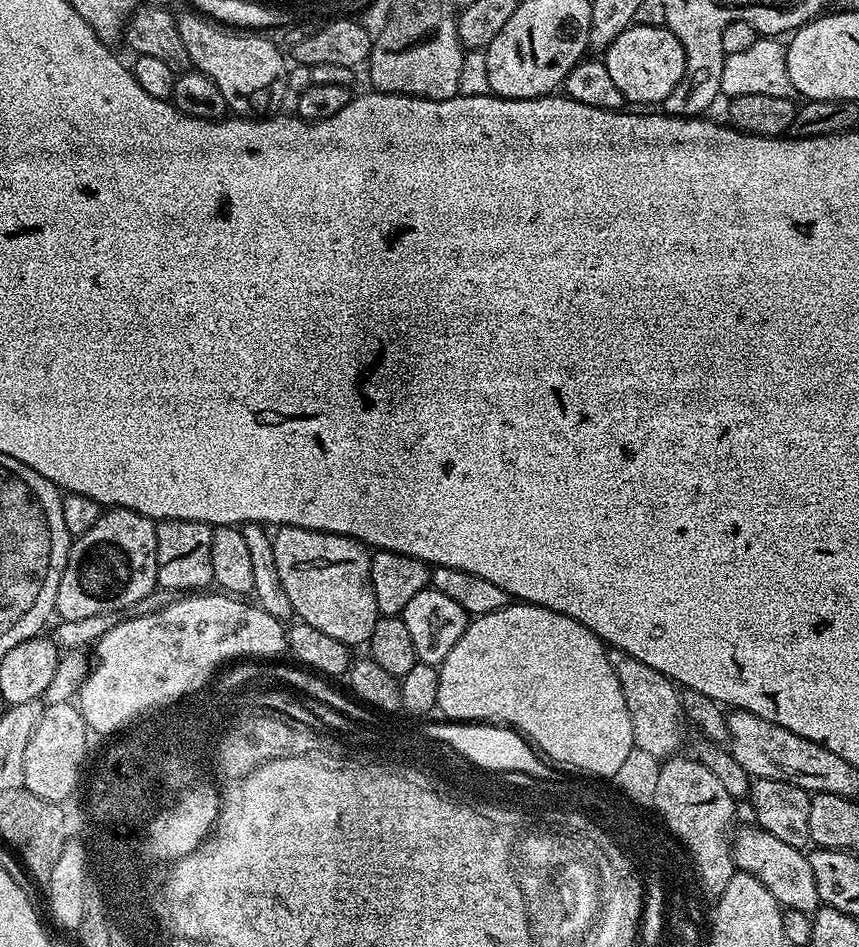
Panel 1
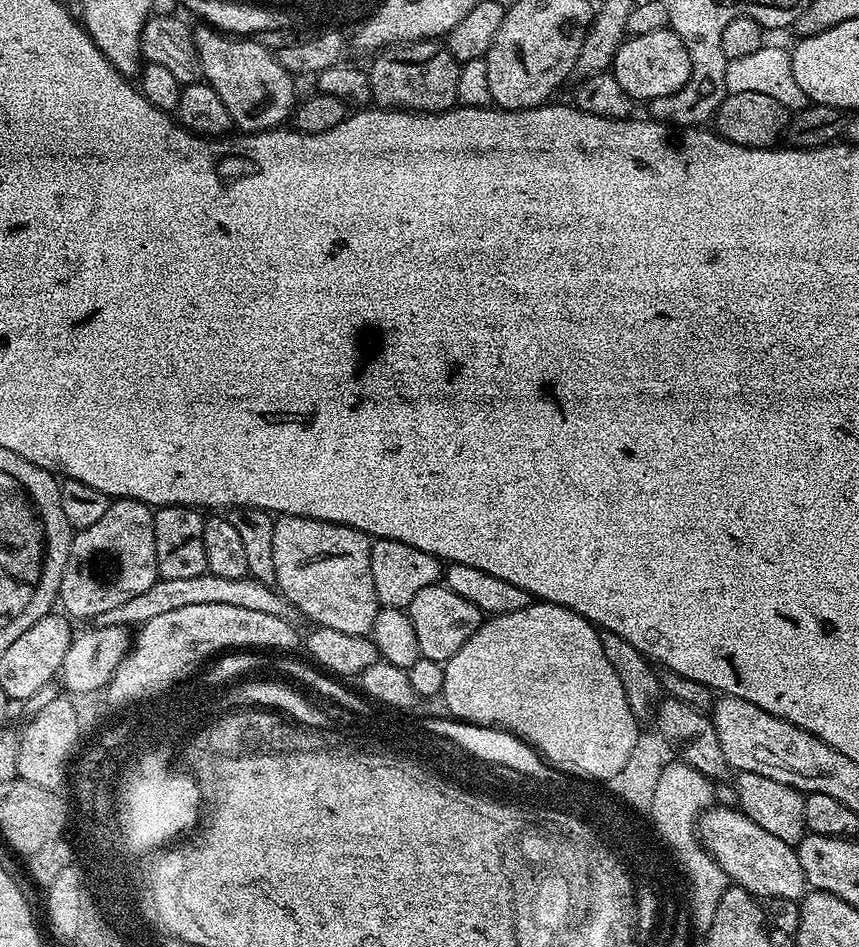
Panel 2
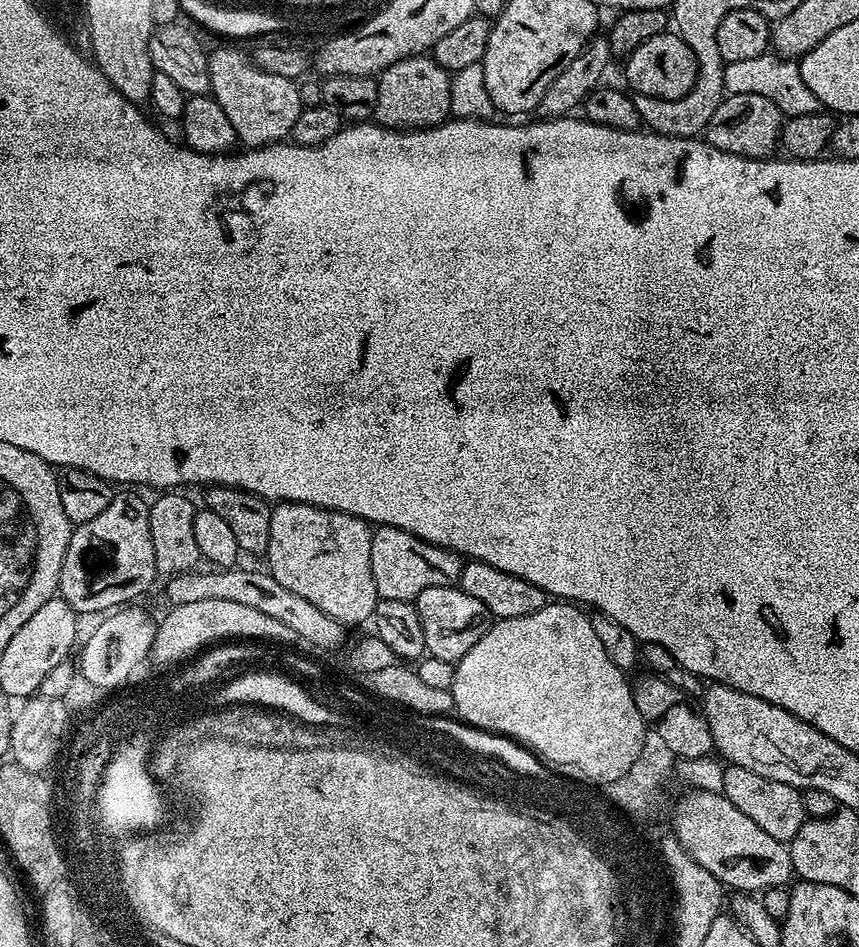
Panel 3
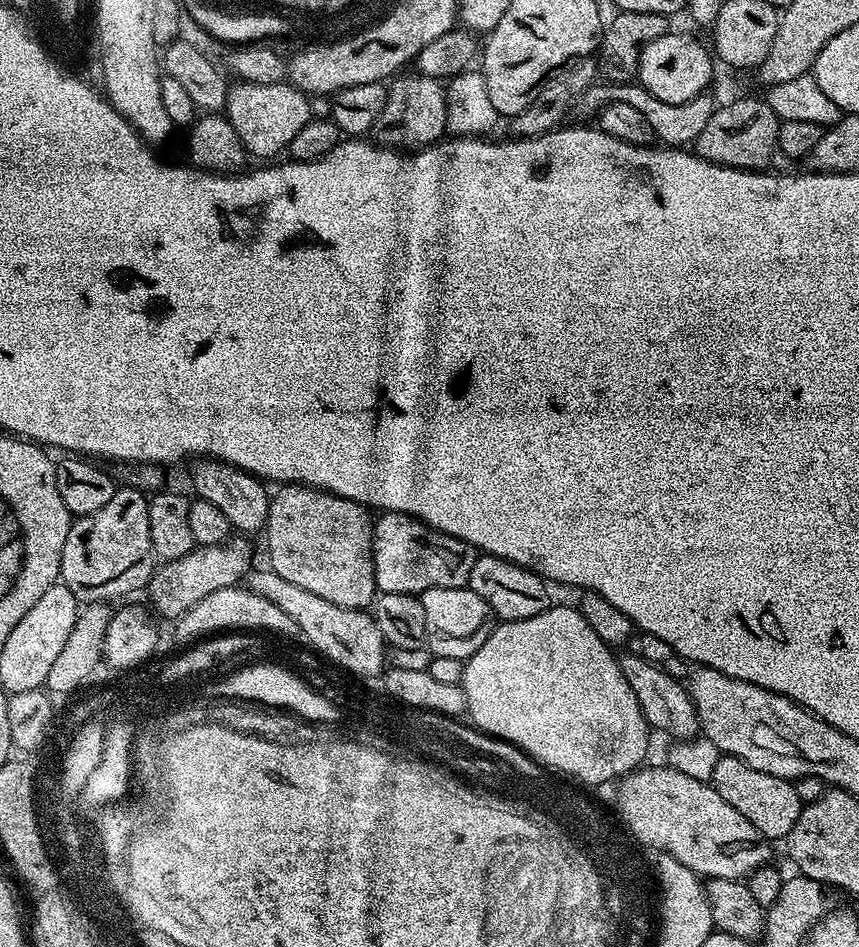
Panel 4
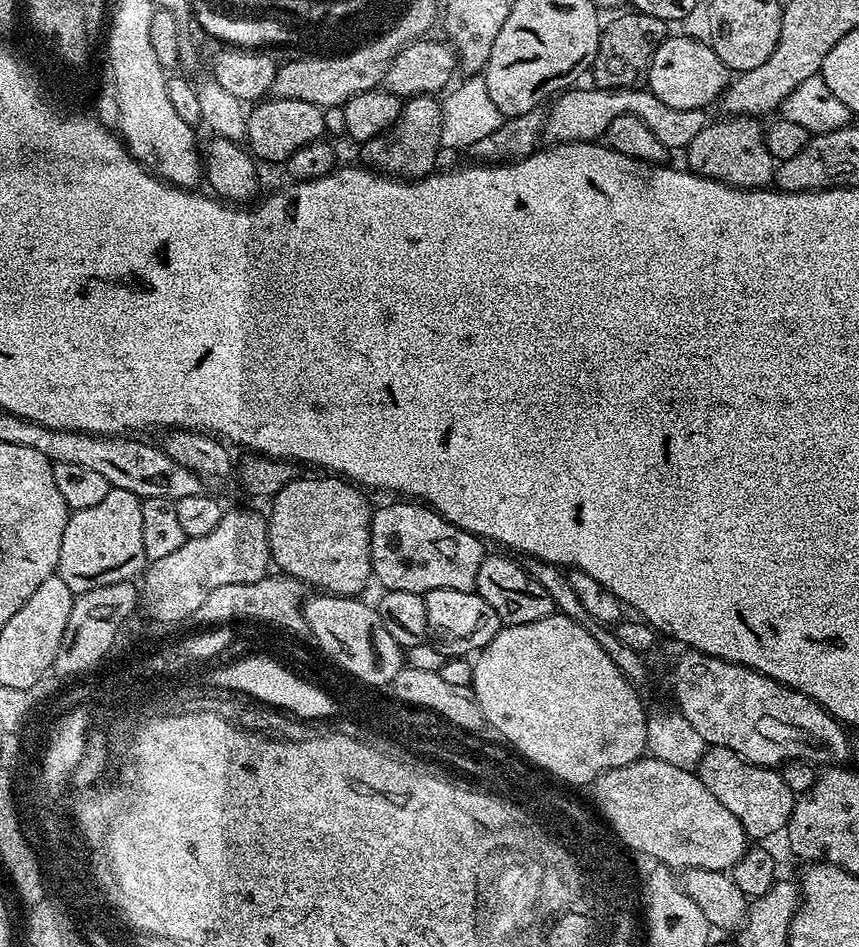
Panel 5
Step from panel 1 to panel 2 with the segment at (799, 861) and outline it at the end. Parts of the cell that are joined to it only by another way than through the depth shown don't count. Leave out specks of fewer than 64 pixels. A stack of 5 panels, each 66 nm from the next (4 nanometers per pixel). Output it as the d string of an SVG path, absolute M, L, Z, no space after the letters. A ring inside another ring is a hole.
M715 805L701 813L698 821L698 832L701 843L711 854L733 885L747 889L757 898L779 898L781 900L799 901L806 892L806 881L802 874L802 862L798 862L798 854L793 845L782 842L782 838L774 838L758 822L754 822L746 813L736 806Z

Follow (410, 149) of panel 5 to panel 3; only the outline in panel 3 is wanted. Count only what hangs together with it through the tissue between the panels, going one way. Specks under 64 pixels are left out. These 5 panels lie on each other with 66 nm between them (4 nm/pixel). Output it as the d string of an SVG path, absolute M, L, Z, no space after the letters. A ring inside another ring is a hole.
M428 54L408 56L404 60L394 62L379 73L378 102L374 113L375 123L384 128L433 128L443 124L452 116L450 110L451 75Z

